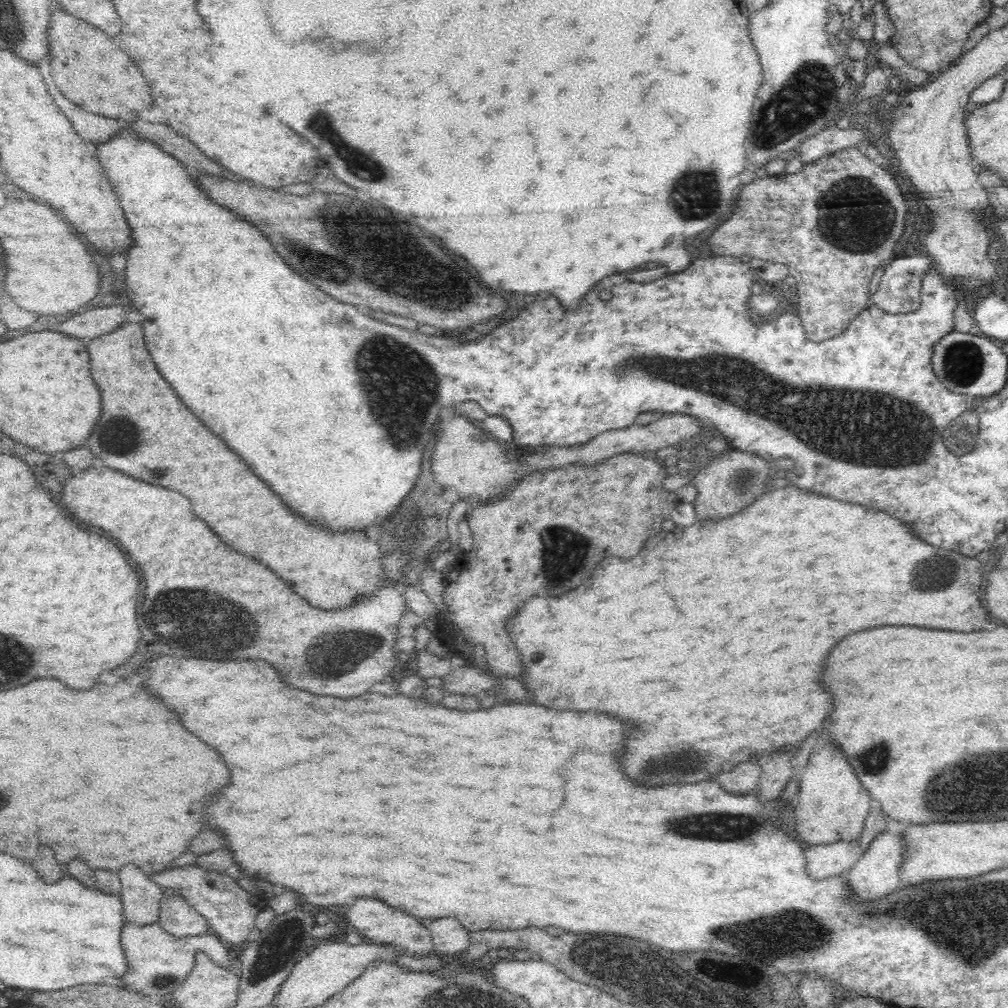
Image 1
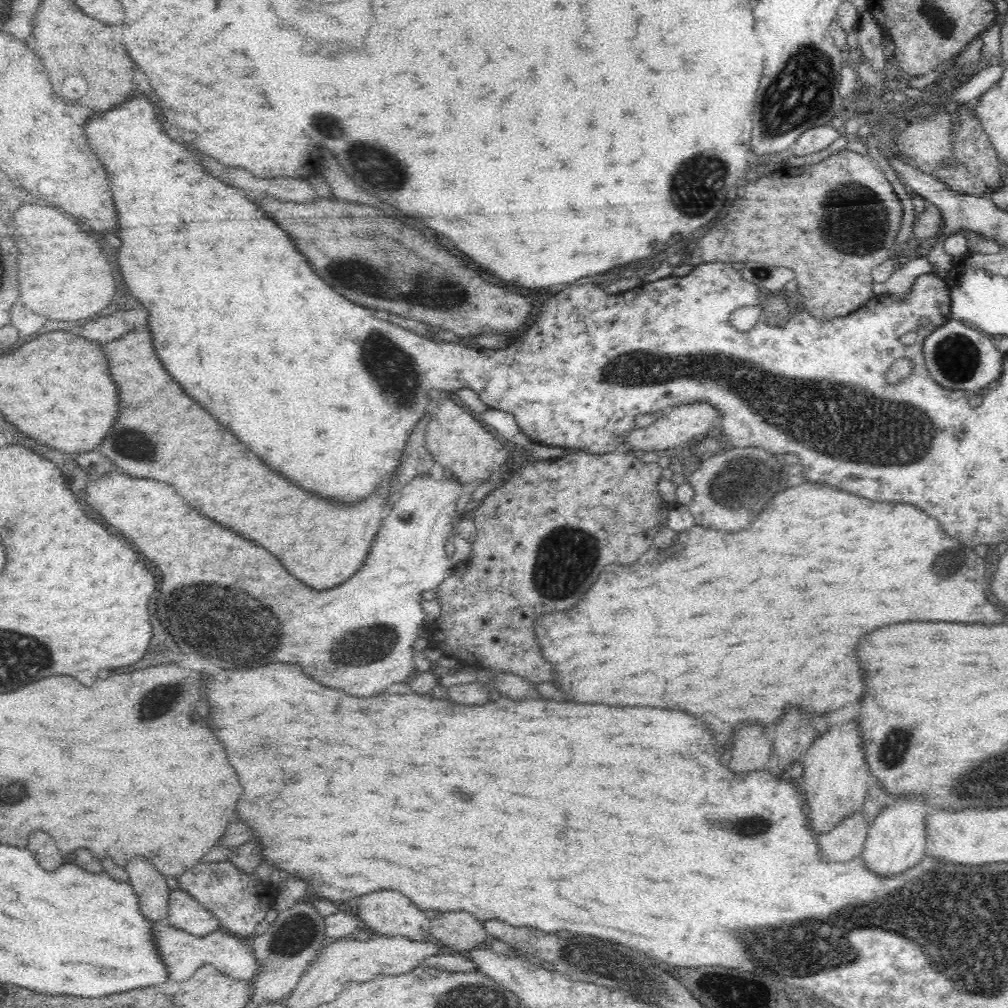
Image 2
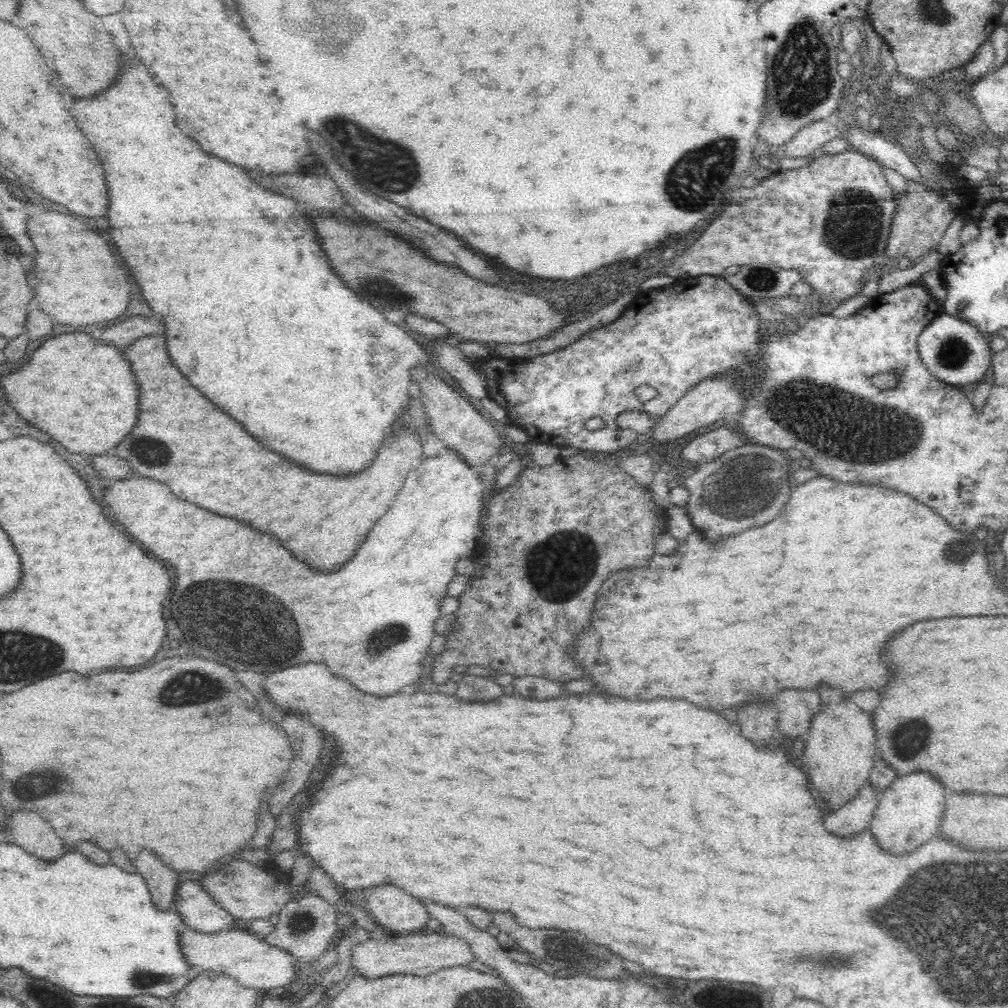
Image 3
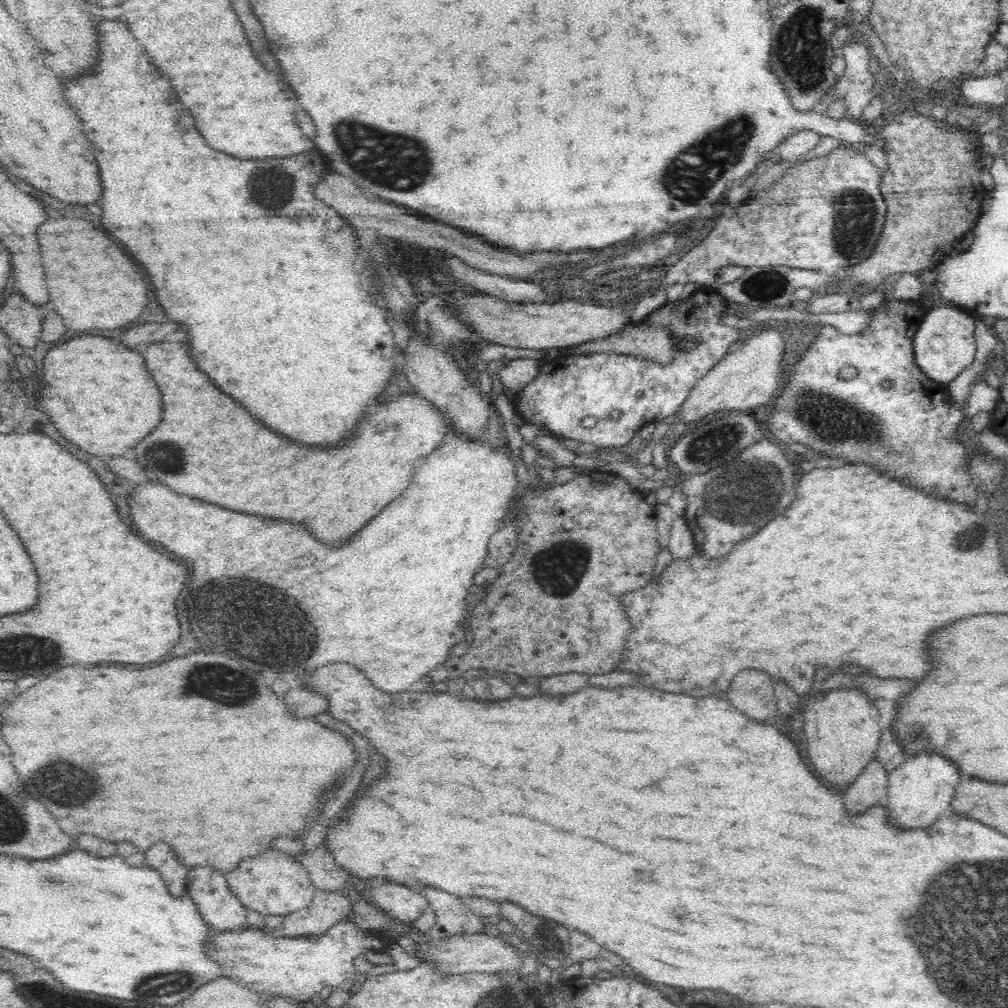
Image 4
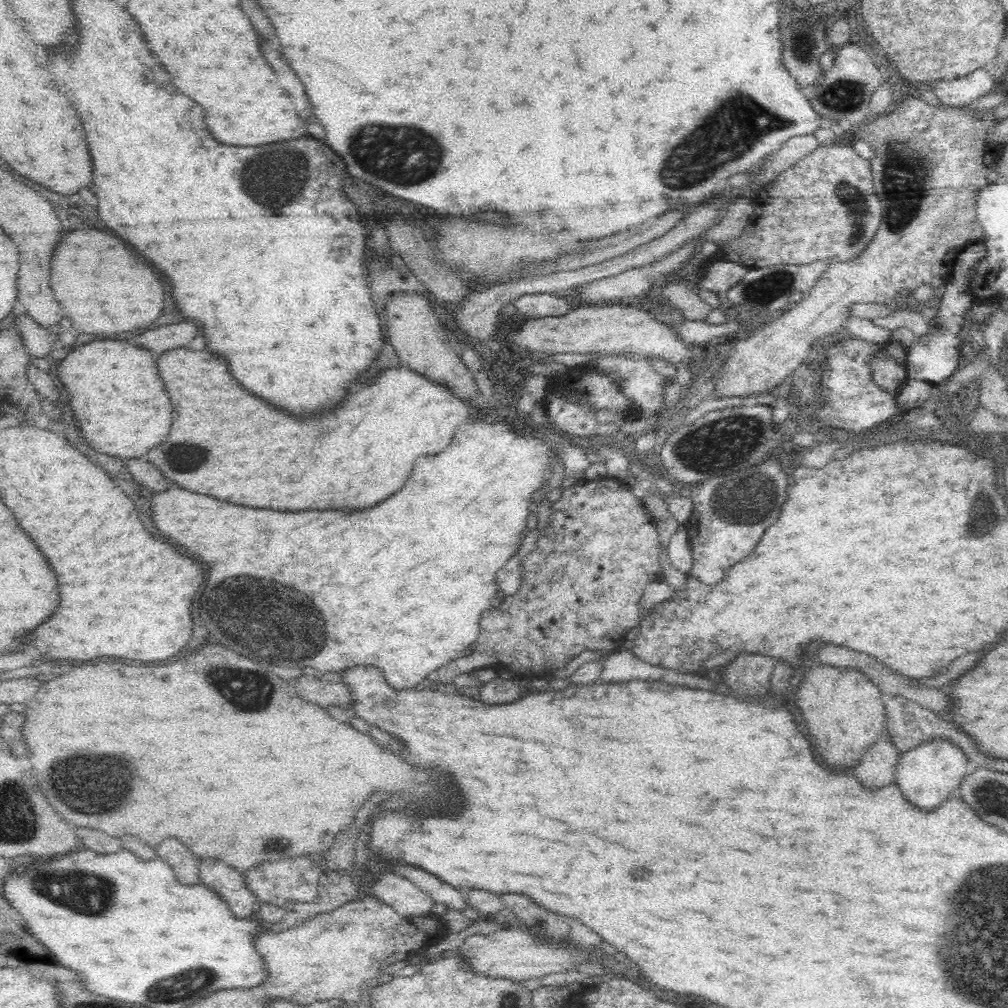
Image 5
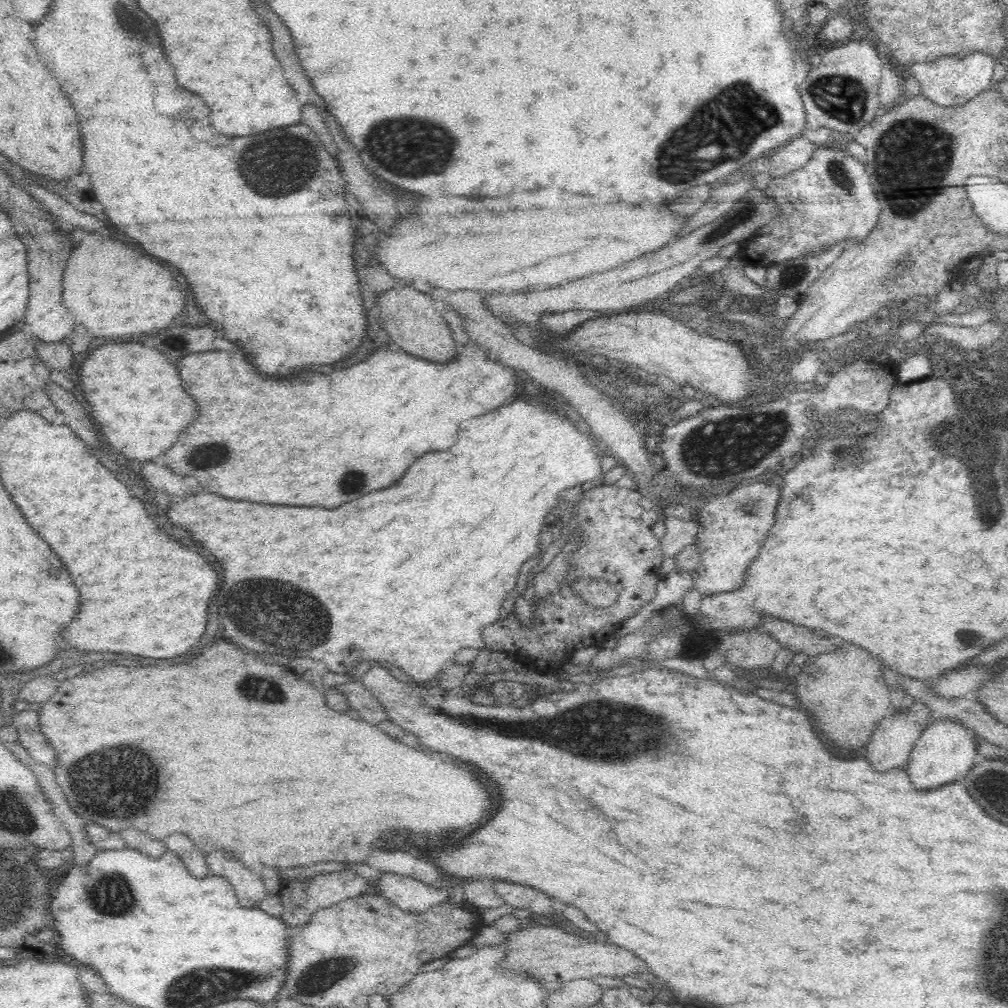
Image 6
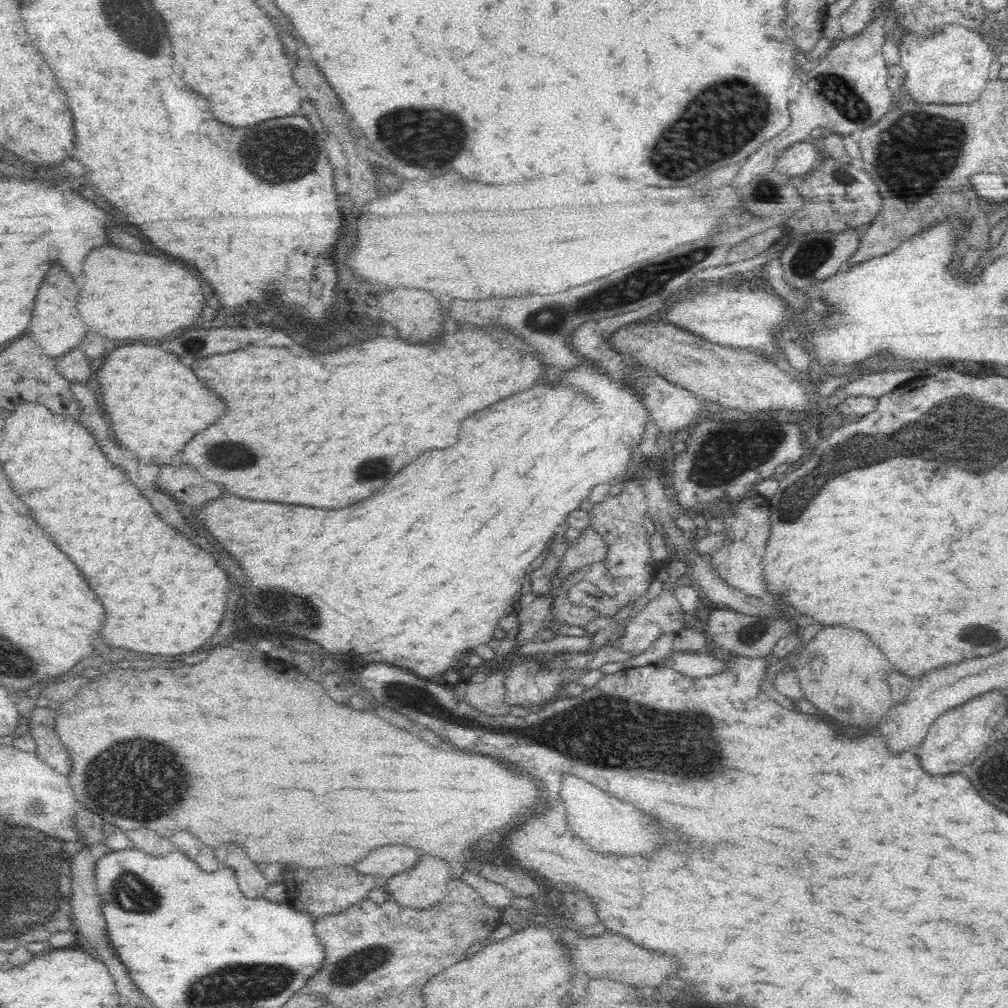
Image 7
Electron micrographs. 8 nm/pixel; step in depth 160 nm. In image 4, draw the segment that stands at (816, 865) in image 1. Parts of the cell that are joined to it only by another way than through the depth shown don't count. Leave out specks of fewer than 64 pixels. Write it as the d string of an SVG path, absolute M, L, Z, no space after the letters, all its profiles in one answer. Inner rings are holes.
M875 756L846 790L848 812L860 814L874 804L883 803L887 798L888 778L889 772Z

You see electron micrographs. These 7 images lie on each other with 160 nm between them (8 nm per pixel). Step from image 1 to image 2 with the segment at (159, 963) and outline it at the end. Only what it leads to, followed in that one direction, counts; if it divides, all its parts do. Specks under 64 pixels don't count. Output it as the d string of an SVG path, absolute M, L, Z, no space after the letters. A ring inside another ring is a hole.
M158 920L152 921L152 933L154 933L154 943L158 947L158 953L166 963L169 978L178 983L190 979L204 964L211 964L226 976L247 983L256 978L260 972L258 959L254 957L250 948L250 940L237 937L221 928L206 936L194 936L185 930L174 928L166 921Z

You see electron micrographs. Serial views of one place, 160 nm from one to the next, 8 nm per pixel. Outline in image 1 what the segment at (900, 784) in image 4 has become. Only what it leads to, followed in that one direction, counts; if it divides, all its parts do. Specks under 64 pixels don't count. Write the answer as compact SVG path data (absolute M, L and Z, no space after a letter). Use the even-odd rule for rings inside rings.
M888 830L879 832L846 876L846 881L850 885L850 899L852 901L875 901L900 887L900 882L902 882L900 864L902 864L902 860L904 860L902 834L892 833Z

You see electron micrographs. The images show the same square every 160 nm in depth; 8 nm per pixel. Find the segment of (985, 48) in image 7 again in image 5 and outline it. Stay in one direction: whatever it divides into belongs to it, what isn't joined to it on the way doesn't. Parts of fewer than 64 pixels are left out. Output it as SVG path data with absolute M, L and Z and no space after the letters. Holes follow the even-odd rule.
M978 68L954 80L937 80L928 84L944 105L964 107L995 90L997 80L992 78L988 69Z

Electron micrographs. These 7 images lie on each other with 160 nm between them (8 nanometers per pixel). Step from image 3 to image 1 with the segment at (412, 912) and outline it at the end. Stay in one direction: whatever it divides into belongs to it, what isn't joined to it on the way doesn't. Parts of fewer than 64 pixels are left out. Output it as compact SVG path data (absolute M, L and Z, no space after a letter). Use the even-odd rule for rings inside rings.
M358 900L356 906L346 906L346 920L348 922L346 928L349 929L353 926L366 941L396 945L400 947L401 952L408 952L409 954L427 955L434 952L433 938L428 927L422 925L416 917L408 914L408 912L398 914L398 910L390 910L382 902Z

